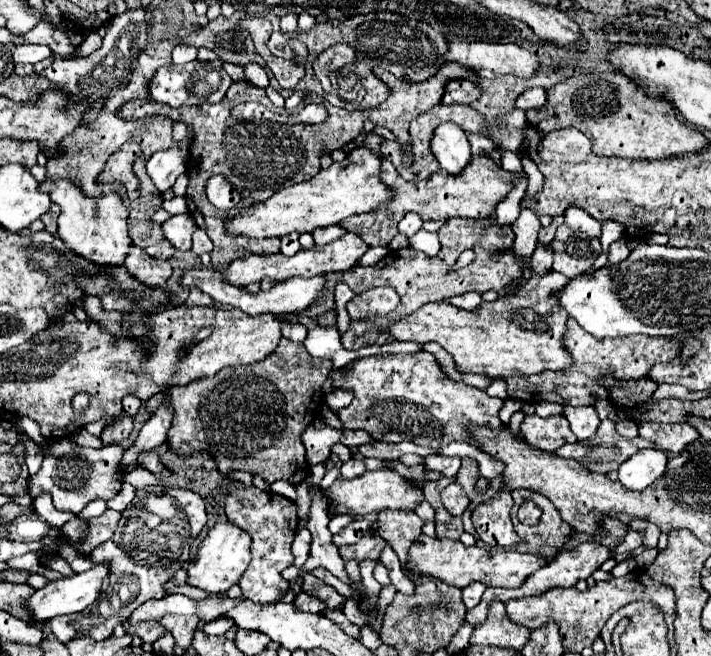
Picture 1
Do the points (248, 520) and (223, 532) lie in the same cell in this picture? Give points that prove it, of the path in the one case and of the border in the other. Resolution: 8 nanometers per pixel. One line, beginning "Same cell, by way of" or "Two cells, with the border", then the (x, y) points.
Two cells, with the border (227, 520), (236, 527), (241, 527), (251, 537), (251, 561), (238, 584)

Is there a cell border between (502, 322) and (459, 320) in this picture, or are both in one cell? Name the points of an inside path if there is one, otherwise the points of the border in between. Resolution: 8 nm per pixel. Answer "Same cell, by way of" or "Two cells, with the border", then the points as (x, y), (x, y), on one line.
Same cell, by way of (482, 322)

